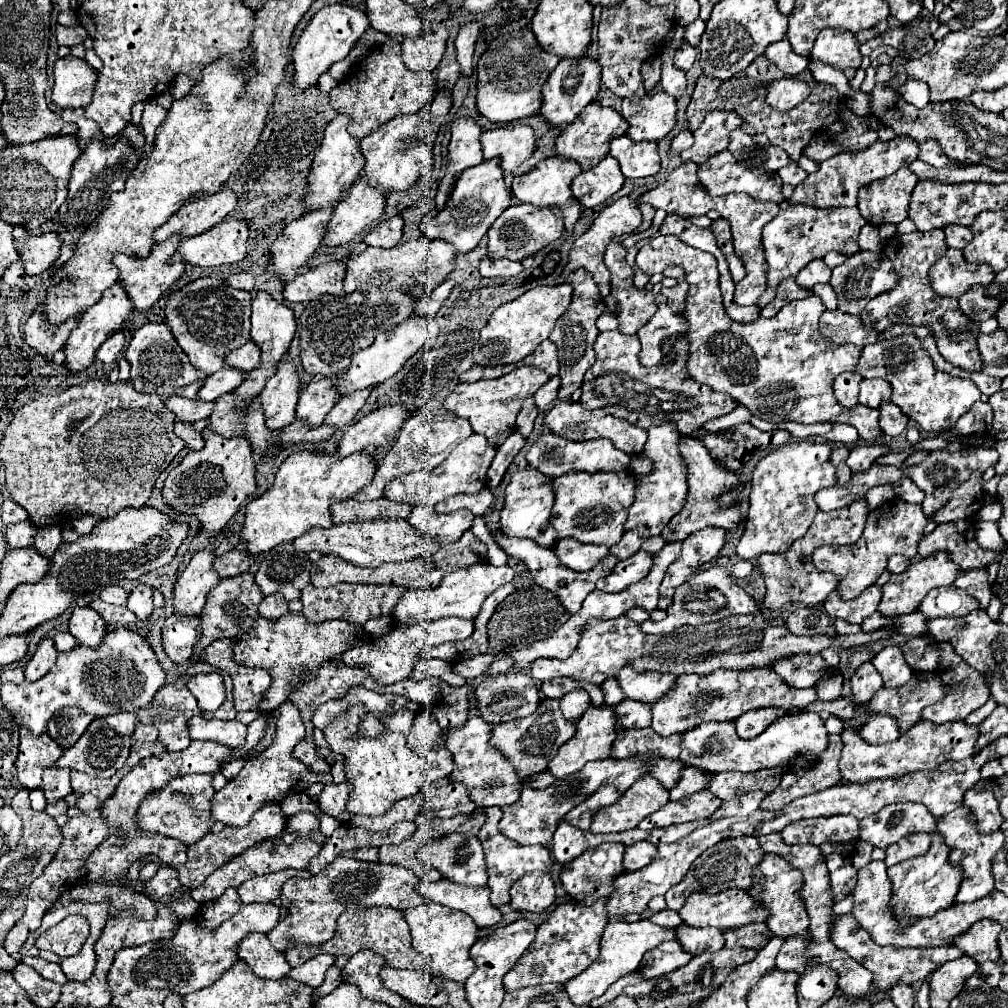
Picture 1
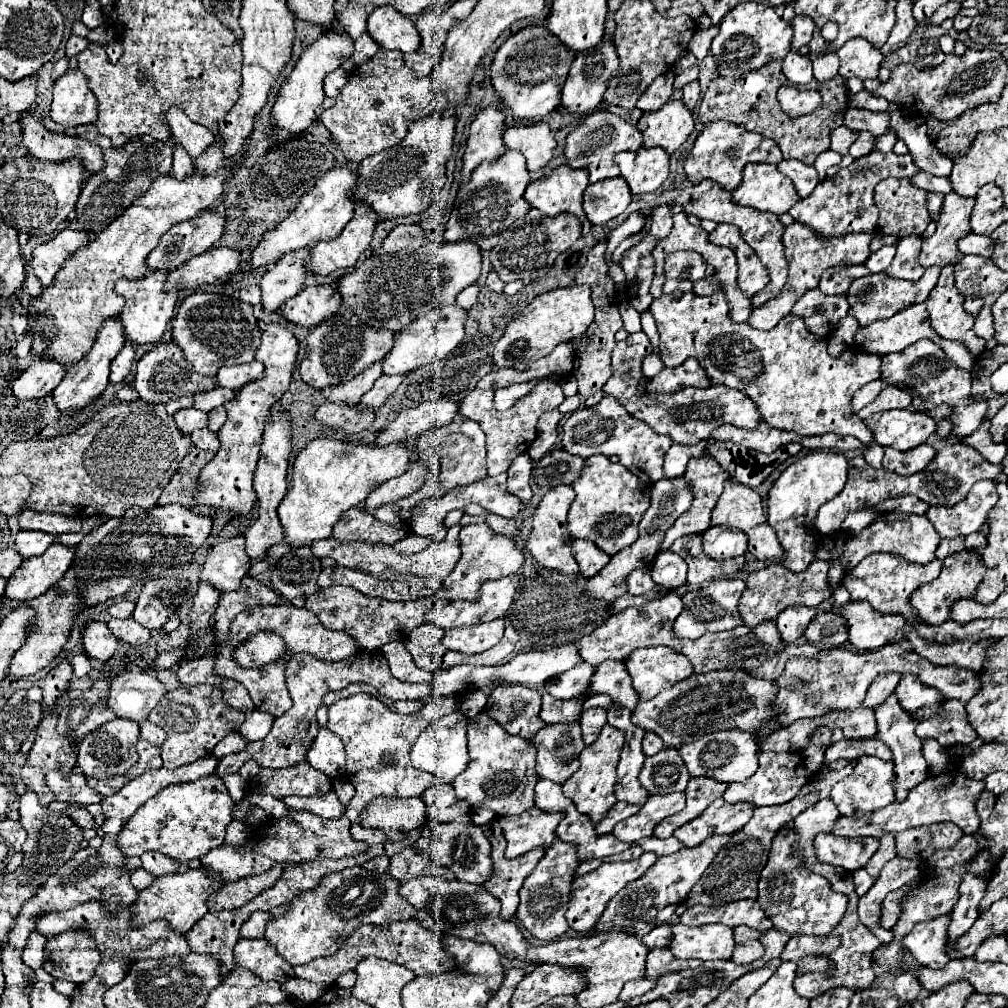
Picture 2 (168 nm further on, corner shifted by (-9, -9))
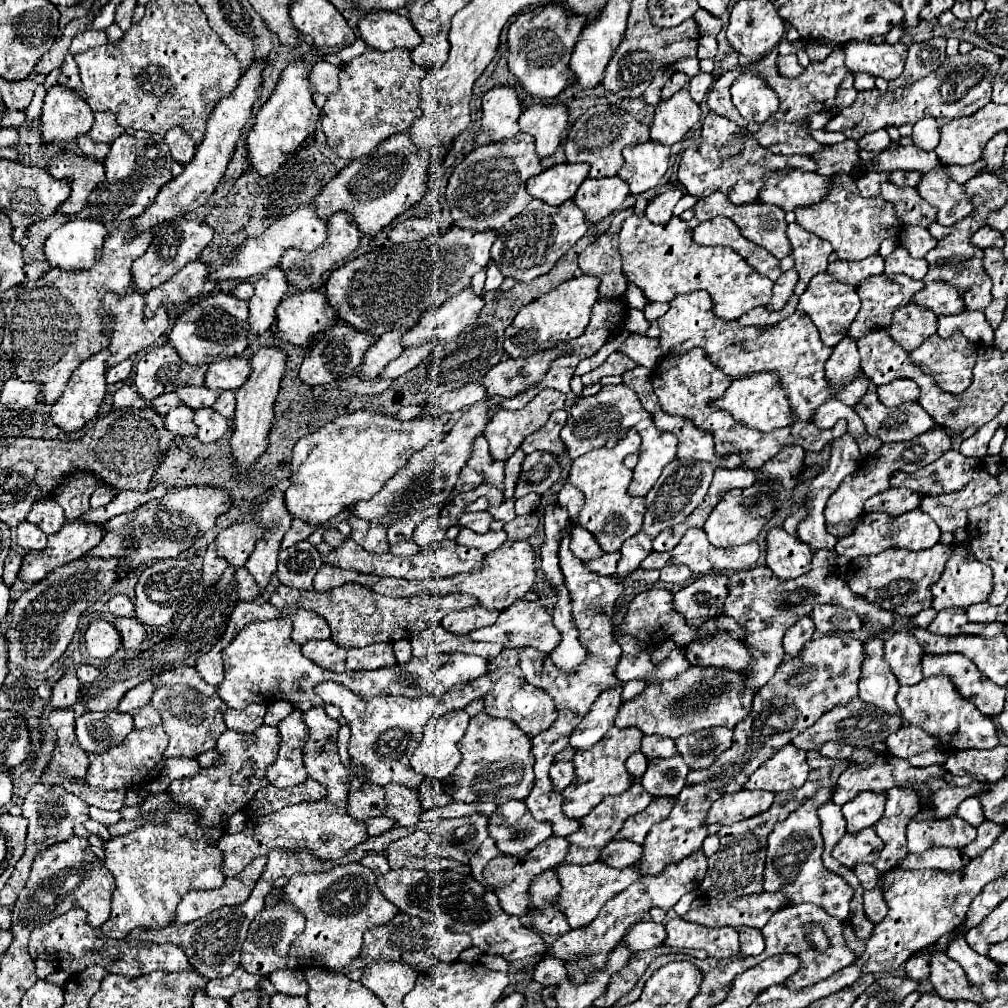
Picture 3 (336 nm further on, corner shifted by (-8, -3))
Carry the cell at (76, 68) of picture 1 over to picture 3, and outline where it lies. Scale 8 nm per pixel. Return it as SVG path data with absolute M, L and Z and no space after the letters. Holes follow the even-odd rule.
M53 85L47 91L43 111L41 111L41 143L75 141L77 137L89 133L93 125L91 107L71 89Z

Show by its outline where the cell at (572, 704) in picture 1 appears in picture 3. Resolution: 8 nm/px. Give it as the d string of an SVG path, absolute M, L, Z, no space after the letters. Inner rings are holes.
M615 687L615 689L603 691L597 697L589 715L585 715L585 719L581 721L581 727L575 727L575 731L571 733L571 739L569 739L571 747L589 749L613 727L613 719L623 703L621 691L623 687Z

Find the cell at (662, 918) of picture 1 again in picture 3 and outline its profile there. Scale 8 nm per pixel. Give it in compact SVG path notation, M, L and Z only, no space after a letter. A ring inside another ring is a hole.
M641 921L641 923L635 923L625 933L623 941L631 953L653 949L653 947L663 945L665 927L663 927L663 923L655 923L655 921Z

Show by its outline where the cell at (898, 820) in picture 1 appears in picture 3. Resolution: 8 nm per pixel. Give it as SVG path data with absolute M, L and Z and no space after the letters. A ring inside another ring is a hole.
M959 817L953 819L913 819L907 825L911 853L925 853L929 847L965 847L977 835L977 829Z

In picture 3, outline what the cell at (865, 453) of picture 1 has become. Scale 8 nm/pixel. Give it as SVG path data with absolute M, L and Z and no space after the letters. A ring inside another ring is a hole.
M933 427L925 435L919 435L917 439L911 439L909 443L883 443L883 447L875 453L865 457L863 461L869 461L864 467L848 475L839 485L837 491L829 497L825 507L825 519L827 523L847 523L851 519L857 519L863 513L863 505L870 497L877 495L879 491L890 488L889 480L895 471L913 473L935 459L939 459L943 453L953 449L953 441L949 433L943 427Z

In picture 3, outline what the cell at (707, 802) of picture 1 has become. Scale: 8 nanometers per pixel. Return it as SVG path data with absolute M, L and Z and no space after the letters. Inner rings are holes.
M739 791L733 795L723 795L709 809L709 823L737 823L753 815L769 811L775 801L775 793L769 791Z

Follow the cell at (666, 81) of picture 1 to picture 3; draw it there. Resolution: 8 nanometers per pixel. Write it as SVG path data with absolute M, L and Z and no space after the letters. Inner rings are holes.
M699 73L697 77L691 79L691 87L689 87L689 93L691 97L701 103L705 99L705 95L711 91L713 87L713 75L707 75L707 73Z

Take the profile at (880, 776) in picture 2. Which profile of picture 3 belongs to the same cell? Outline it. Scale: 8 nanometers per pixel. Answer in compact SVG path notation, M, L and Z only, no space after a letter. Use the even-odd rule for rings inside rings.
M865 791L865 795L857 795L857 799L845 803L843 807L843 815L847 819L847 833L859 833L867 827L873 827L881 819L883 809L885 809L885 795L869 795L869 791Z

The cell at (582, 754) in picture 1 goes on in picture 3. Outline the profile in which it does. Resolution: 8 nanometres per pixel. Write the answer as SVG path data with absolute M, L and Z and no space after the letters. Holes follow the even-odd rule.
M611 727L605 737L595 743L595 747L587 749L587 751L575 751L573 757L573 767L575 767L575 779L573 783L565 789L565 803L563 803L563 815L569 819L581 819L585 815L589 815L589 811L593 807L597 807L597 803L601 803L603 797L607 795L619 795L623 791L627 791L635 779L629 775L625 761L629 755L633 755L635 751L641 751L641 739L643 733L637 727Z

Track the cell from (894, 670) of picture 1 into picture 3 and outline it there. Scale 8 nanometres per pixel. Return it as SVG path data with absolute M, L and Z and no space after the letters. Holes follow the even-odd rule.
M933 675L923 679L921 683L913 687L899 687L897 691L897 705L901 709L903 719L909 725L921 727L931 737L939 739L943 745L943 751L955 753L965 749L993 749L999 745L999 727L993 723L989 715L983 715L969 703L969 699L961 697L945 675Z

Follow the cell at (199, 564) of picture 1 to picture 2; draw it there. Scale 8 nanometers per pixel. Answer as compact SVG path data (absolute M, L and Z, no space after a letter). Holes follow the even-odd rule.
M232 537L208 551L200 583L208 583L220 593L236 591L242 577L248 573L248 565L250 559L244 551L244 537Z

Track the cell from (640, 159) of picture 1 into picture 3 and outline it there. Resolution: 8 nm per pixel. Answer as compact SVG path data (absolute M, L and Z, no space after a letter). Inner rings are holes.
M647 141L629 145L623 149L623 167L619 169L619 177L627 181L631 195L641 195L653 189L669 167L669 147Z

